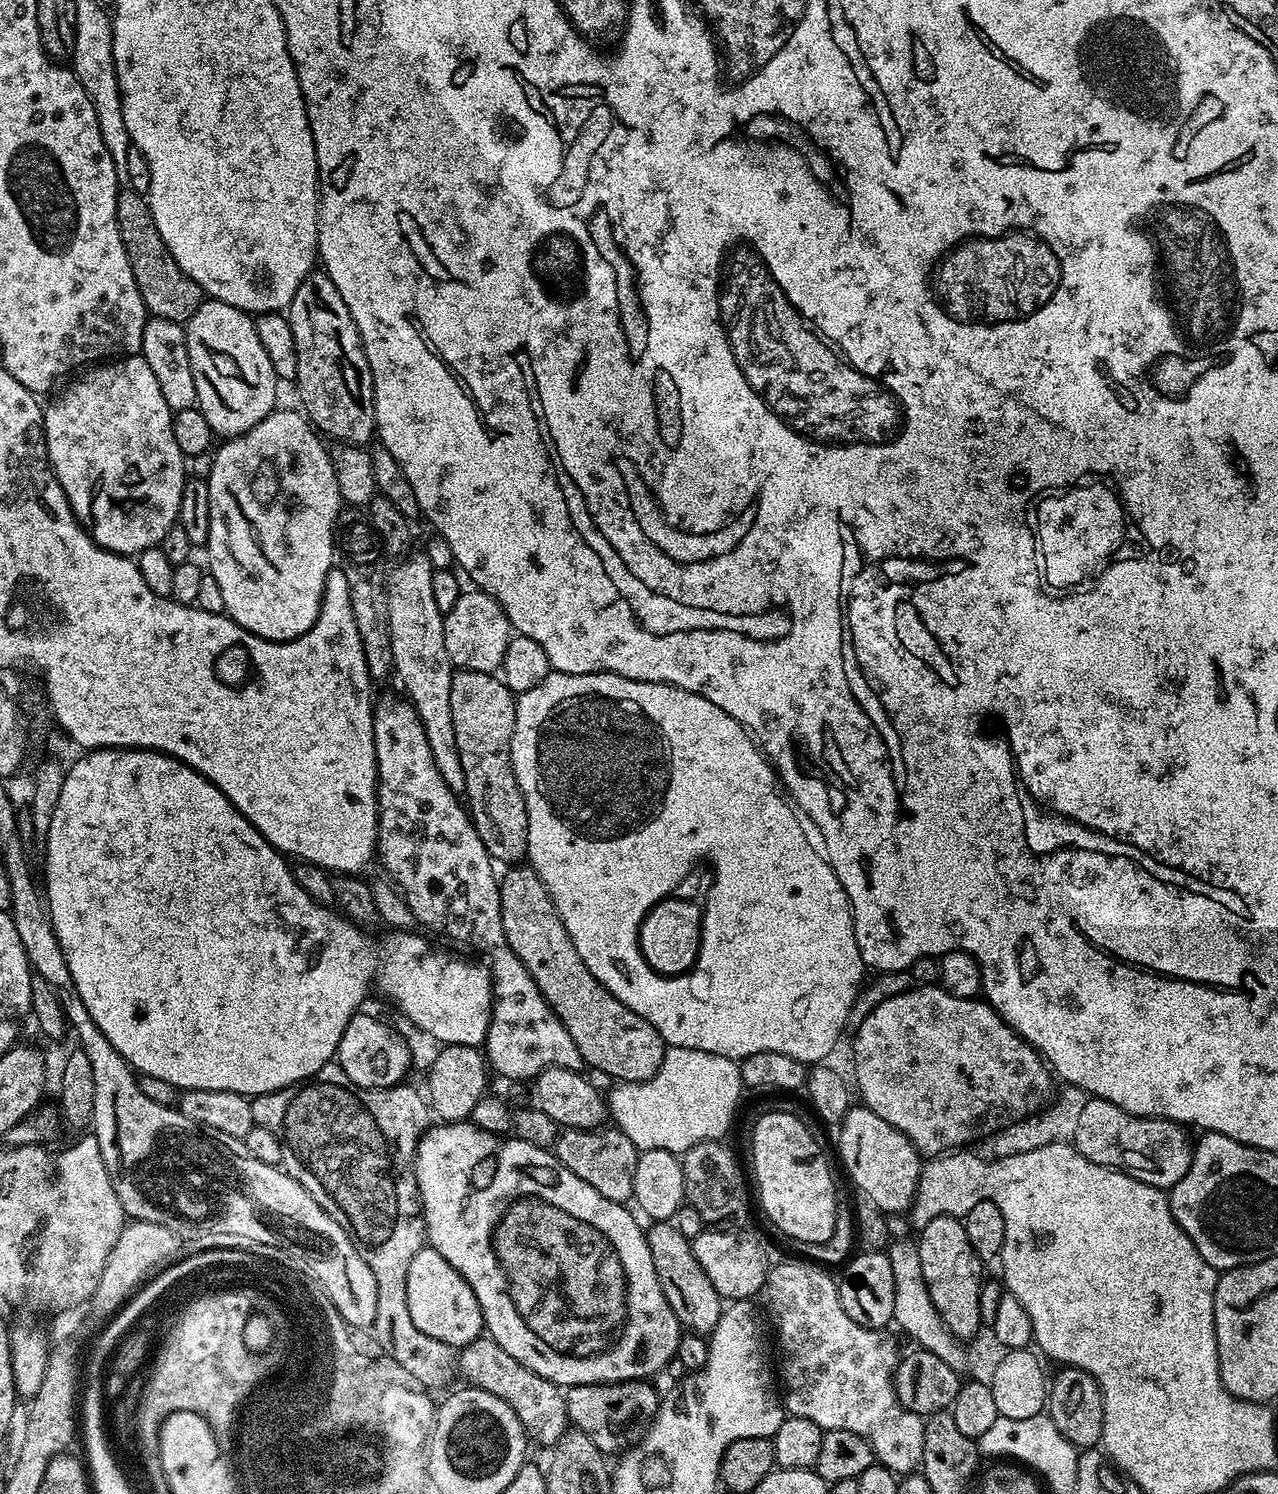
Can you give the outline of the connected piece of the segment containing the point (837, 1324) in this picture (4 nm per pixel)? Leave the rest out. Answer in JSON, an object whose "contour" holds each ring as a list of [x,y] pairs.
{"contour":[[[812,1262],[803,1263],[773,1263],[762,1289],[764,1304],[776,1319],[776,1332],[780,1335],[780,1348],[784,1351],[780,1356],[780,1368],[778,1364],[778,1376],[784,1379],[782,1403],[787,1415],[810,1418],[810,1422],[825,1430],[850,1430],[872,1447],[873,1457],[891,1472],[915,1473],[922,1458],[925,1417],[903,1408],[896,1397],[894,1377],[901,1349],[896,1349],[887,1331],[858,1326],[858,1322],[842,1310],[837,1281],[831,1280],[823,1267]]]}

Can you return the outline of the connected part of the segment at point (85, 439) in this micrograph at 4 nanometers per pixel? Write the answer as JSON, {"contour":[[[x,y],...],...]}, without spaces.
{"contour":[[[142,355],[121,356],[89,367],[72,379],[42,408],[44,437],[52,472],[68,495],[76,521],[86,530],[90,529],[91,538],[98,547],[120,556],[139,557],[147,548],[160,545],[166,532],[178,524],[186,479],[186,458],[182,450],[178,450],[178,442],[174,442],[174,413],[170,406],[166,406],[158,378],[154,378],[150,362],[146,362]]]}

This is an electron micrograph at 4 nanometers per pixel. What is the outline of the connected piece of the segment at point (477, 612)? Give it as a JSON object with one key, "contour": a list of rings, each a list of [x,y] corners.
{"contour":[[[461,591],[458,602],[454,602],[454,610],[444,616],[446,650],[457,669],[495,673],[503,665],[506,646],[512,641],[514,629],[499,602],[485,592],[471,591]]]}

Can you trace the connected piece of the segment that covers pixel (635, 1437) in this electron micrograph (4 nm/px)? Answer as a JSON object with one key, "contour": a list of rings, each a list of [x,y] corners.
{"contour":[[[623,1380],[617,1384],[573,1384],[564,1392],[564,1398],[569,1425],[575,1431],[586,1434],[586,1438],[590,1438],[590,1442],[594,1442],[600,1452],[620,1454],[637,1444],[647,1432],[648,1425],[660,1409],[662,1396],[661,1393],[656,1393],[655,1386],[648,1380]]]}

